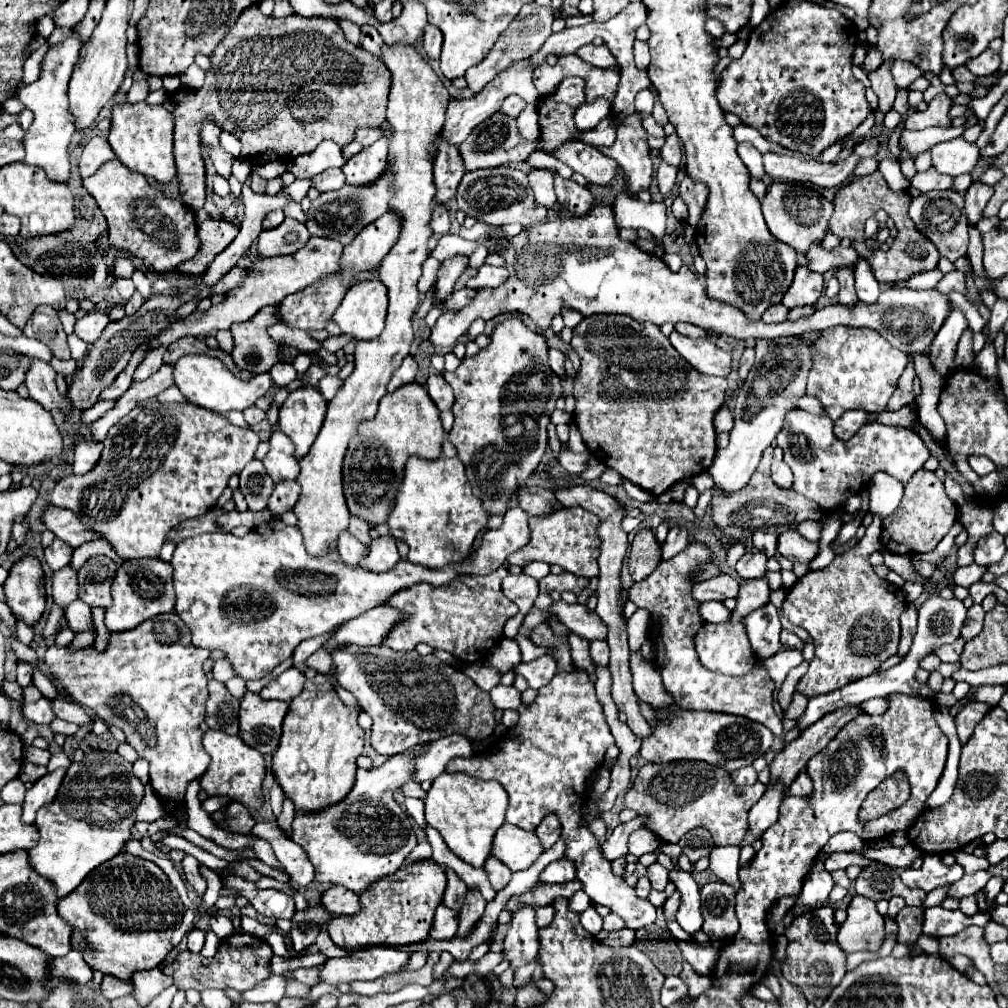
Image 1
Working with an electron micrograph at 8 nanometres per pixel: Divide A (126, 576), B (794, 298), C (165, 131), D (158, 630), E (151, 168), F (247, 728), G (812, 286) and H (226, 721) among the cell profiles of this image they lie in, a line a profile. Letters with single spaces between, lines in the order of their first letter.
A
B G
C E
D
F
H

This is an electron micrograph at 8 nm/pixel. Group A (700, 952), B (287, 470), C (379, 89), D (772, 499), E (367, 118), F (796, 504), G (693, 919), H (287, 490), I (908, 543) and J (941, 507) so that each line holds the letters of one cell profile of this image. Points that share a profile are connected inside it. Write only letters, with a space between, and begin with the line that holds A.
A
B
C E
D F
G
H
I J

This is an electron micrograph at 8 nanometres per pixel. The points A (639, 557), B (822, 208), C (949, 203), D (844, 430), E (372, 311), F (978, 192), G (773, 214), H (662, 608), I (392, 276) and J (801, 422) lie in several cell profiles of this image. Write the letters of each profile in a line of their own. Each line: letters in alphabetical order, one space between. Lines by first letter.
A
B G
C
D
E
F
H
I
J

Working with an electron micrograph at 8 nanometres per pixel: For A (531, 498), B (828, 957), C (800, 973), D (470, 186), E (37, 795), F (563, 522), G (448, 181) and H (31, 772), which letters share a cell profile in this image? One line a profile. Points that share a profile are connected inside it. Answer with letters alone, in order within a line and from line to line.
A
B C
D
E
F
G
H

